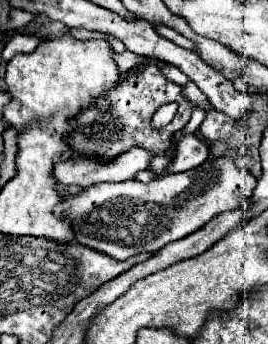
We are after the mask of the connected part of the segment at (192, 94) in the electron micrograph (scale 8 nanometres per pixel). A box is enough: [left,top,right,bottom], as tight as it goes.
[183,83,213,111]

